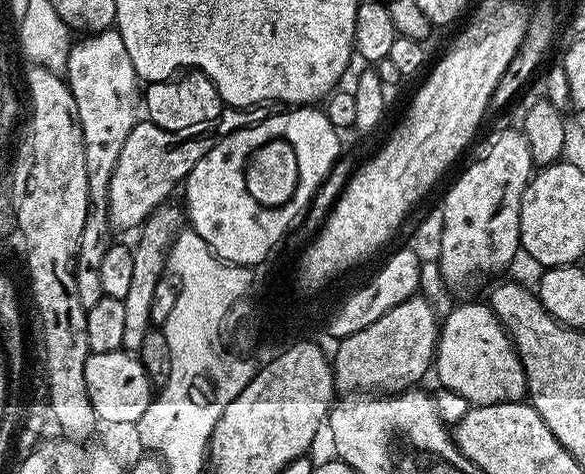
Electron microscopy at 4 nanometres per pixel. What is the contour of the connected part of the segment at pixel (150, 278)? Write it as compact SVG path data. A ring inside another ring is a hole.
M170 205L157 206L147 216L137 231L138 243L133 243L132 246L132 281L128 283L128 292L121 299L124 304L123 351L137 352L140 344L144 344L144 336L152 329L150 321L152 295L156 292L156 284L163 278L167 269L166 255L170 253L170 246L184 226L183 207Z

